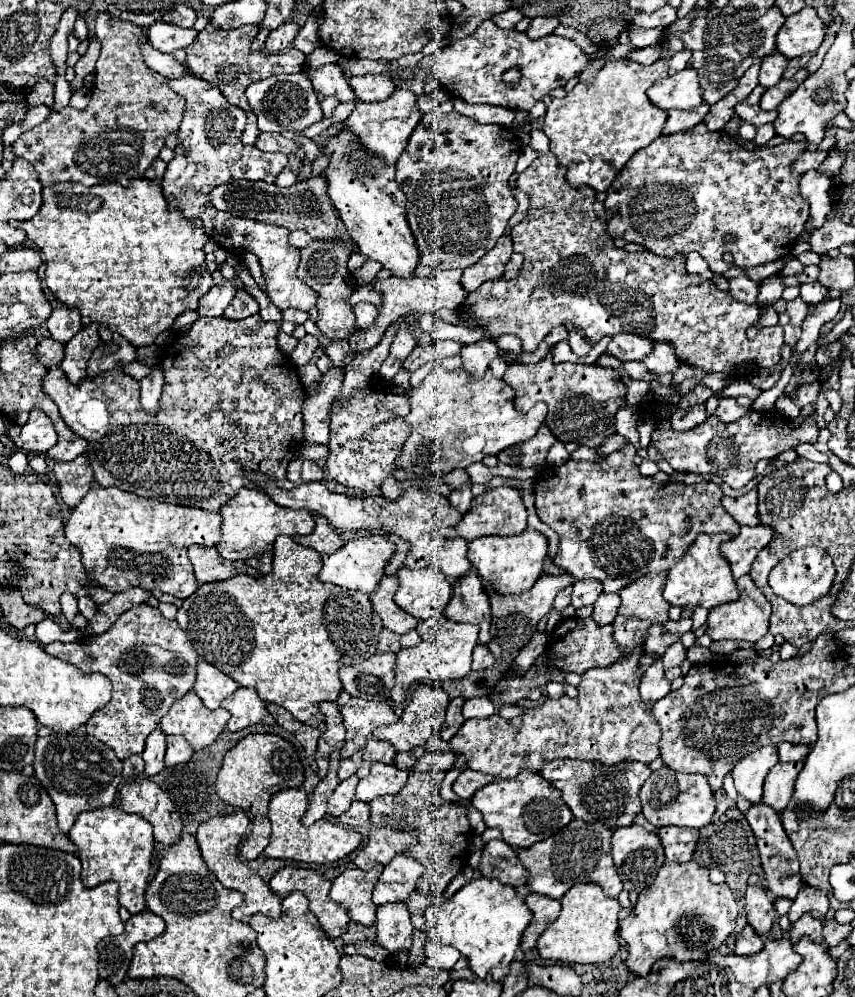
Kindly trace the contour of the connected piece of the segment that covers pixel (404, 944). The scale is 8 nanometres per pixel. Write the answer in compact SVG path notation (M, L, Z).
M386 904L376 912L376 942L390 952L408 950L412 944L414 926L410 922L408 904Z

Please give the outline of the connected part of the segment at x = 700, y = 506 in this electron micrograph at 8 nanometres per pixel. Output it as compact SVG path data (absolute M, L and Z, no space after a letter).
M626 442L620 450L590 462L568 460L558 468L544 468L534 480L536 514L558 534L558 552L554 564L570 572L576 580L594 578L604 584L606 592L620 592L630 582L672 568L694 542L700 532L728 532L736 536L740 524L722 508L722 488L714 482L682 484L682 482L656 482L650 476L642 476L634 464L636 448Z

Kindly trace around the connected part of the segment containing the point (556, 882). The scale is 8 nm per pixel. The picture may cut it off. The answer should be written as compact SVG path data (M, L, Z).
M574 818L556 836L532 844L530 848L518 848L518 860L528 872L528 890L548 898L562 898L570 886L578 882L598 882L606 896L616 898L622 890L622 880L612 862L610 836L612 830L608 830L604 824L590 824Z

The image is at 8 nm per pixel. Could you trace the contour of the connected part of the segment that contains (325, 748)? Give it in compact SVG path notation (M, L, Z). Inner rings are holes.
M322 702L320 712L326 716L326 730L318 740L316 750L316 762L318 762L318 776L324 778L328 772L328 756L334 750L340 750L344 746L344 724L342 716L338 712L338 706L334 702Z

